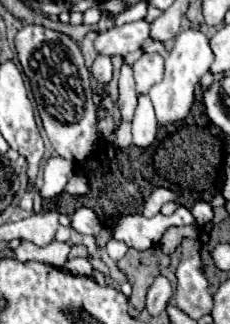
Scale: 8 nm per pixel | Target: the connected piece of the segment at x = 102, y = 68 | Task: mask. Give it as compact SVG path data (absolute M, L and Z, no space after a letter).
M97 55L93 67L91 67L91 73L97 81L101 83L109 83L111 81L111 75L113 75L113 67L111 67L111 59L107 55Z

